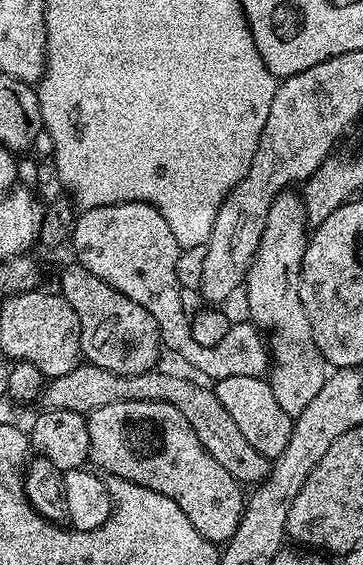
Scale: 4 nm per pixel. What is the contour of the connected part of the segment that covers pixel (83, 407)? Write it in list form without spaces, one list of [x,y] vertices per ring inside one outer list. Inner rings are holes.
[[[85,361],[71,369],[71,373],[49,379],[45,390],[41,392],[40,402],[45,403],[44,406],[51,411],[70,411],[84,416],[95,409],[103,409],[103,405],[115,405],[119,401],[170,403],[175,405],[175,409],[179,409],[179,413],[183,413],[183,417],[187,417],[187,425],[195,429],[195,437],[199,437],[203,449],[207,449],[207,453],[211,453],[211,457],[215,457],[215,461],[219,461],[219,465],[223,465],[223,469],[227,469],[227,473],[231,473],[237,483],[261,484],[269,476],[271,460],[259,453],[259,449],[255,449],[255,445],[251,445],[251,441],[247,441],[243,433],[239,433],[231,413],[223,409],[223,401],[219,401],[212,386],[196,378],[184,379],[181,375],[168,375],[161,370],[144,371],[138,375],[120,375],[111,369],[96,367]]]

